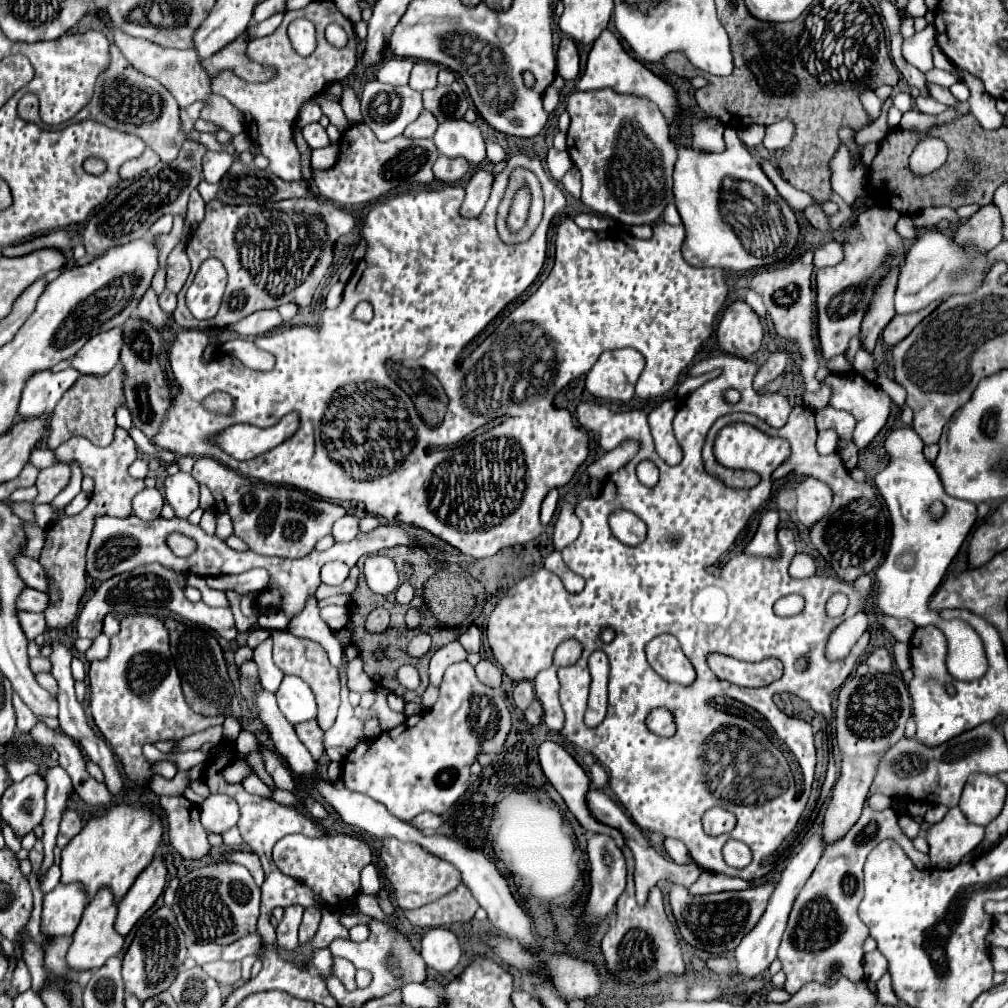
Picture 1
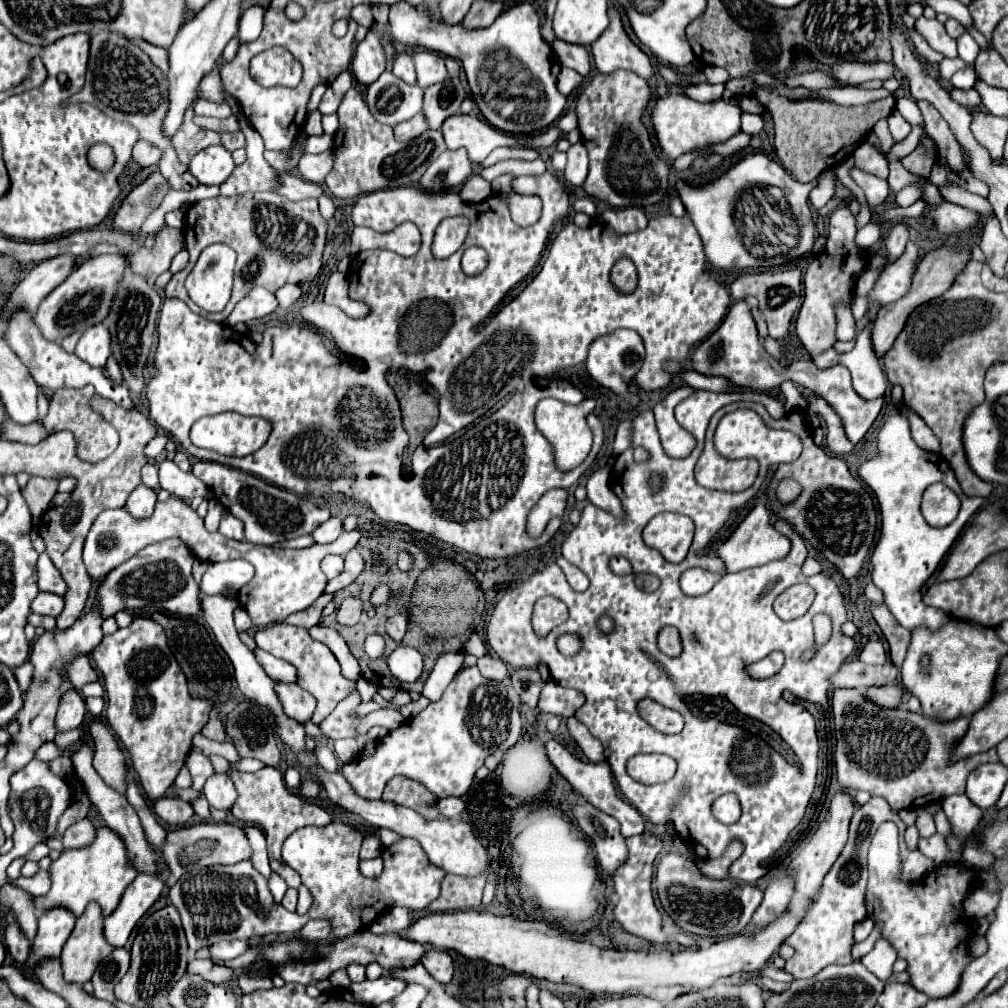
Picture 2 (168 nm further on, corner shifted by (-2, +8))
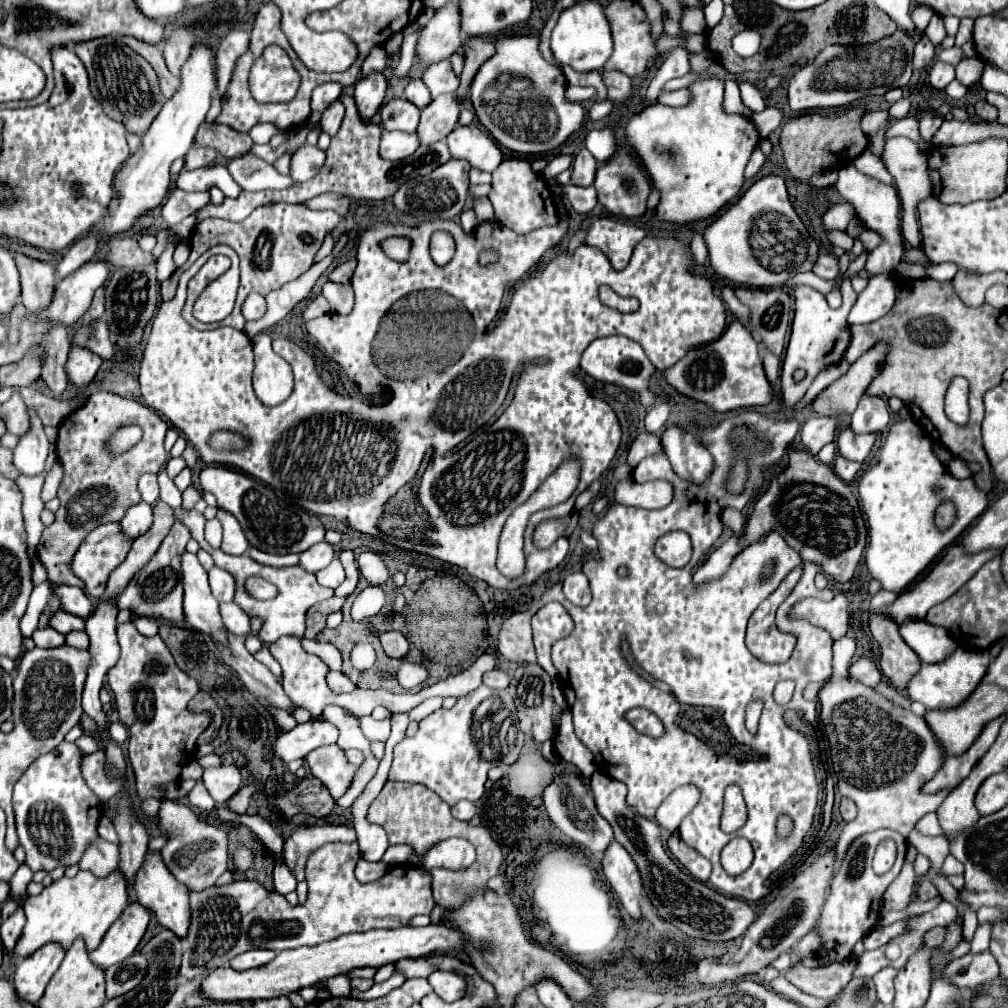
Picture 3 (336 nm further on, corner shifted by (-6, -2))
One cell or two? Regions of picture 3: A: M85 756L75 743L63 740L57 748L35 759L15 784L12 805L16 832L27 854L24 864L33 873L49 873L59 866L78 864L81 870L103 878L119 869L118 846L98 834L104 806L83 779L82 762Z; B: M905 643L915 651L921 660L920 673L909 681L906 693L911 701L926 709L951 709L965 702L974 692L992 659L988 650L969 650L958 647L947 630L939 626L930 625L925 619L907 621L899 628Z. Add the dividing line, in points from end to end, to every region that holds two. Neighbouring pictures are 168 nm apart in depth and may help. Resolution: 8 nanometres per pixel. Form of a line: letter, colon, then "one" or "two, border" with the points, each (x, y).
A: two, border (98, 836), (87, 847), (78, 863)
B: two, border (957, 646), (943, 661), (931, 664), (922, 663)

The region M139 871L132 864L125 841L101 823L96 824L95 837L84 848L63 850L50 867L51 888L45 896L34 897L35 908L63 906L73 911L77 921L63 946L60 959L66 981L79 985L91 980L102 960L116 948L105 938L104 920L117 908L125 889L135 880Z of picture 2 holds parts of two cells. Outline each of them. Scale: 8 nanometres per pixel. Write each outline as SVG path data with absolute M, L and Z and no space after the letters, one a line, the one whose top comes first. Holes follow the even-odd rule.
M97 823L91 844L84 848L64 849L59 858L53 861L50 867L51 888L45 896L34 897L35 908L42 911L45 908L63 906L78 917L85 912L87 905L95 901L100 904L104 917L107 917L117 908L125 889L138 874L140 873L132 864L121 836L108 826Z
M95 901L87 905L85 912L77 917L71 935L65 942L60 955L63 976L66 981L79 985L83 985L88 980L90 981L99 963L116 949L105 938L104 920L104 912L100 904Z

